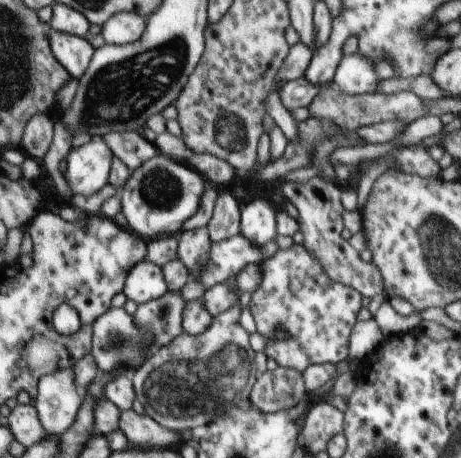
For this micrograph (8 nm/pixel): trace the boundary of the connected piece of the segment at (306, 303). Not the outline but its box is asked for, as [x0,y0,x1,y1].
[248,244,363,373]

